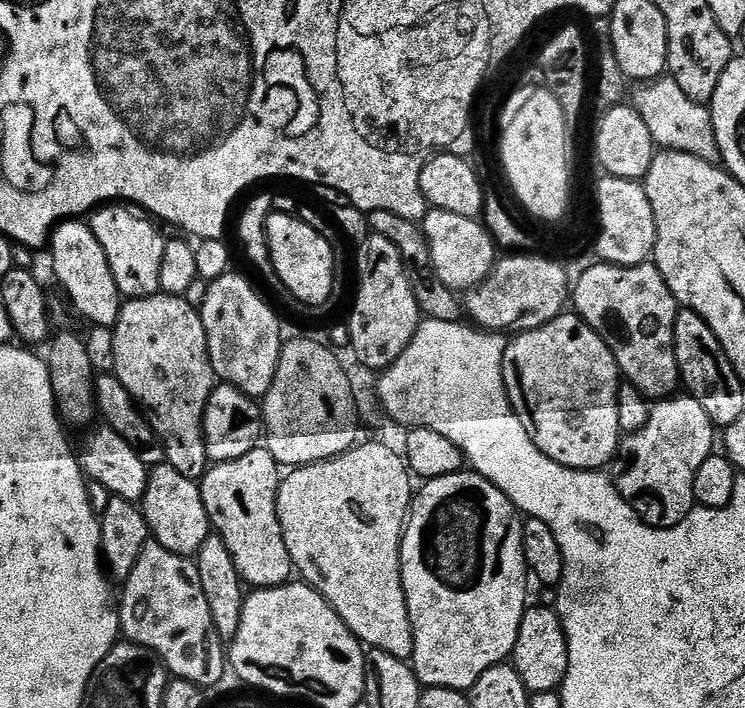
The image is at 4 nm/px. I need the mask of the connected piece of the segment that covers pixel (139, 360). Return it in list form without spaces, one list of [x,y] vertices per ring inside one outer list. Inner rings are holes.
[[[157,294],[141,300],[125,299],[112,334],[112,360],[116,363],[114,375],[122,382],[122,386],[126,386],[132,399],[147,409],[150,416],[152,411],[154,431],[164,445],[166,463],[174,466],[178,474],[186,474],[186,478],[197,482],[203,480],[204,473],[210,467],[204,441],[204,411],[218,377],[210,362],[206,330],[198,309],[188,305],[183,296]]]

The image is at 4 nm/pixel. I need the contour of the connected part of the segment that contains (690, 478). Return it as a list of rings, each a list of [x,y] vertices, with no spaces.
[[[673,394],[660,398],[651,405],[652,413],[648,424],[642,430],[625,435],[620,441],[620,451],[611,465],[610,472],[614,477],[616,489],[622,498],[640,515],[644,523],[651,528],[673,528],[682,522],[697,507],[694,498],[694,477],[706,458],[713,455],[712,443],[717,443],[718,432],[712,423],[710,414],[702,410],[702,402],[698,402],[691,394]]]

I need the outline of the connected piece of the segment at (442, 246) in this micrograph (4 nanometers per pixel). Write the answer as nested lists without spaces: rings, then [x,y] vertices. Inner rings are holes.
[[[432,208],[424,217],[422,227],[432,255],[432,269],[447,288],[464,294],[491,276],[498,259],[498,245],[479,219],[462,218],[462,214],[450,214],[450,210]]]

